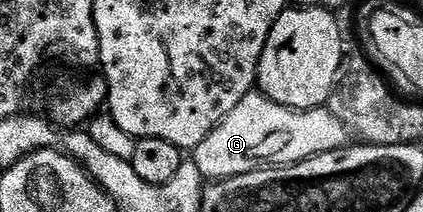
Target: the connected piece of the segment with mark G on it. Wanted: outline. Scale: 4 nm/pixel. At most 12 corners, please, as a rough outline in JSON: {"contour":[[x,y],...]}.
{"contour":[[250,93],[191,153],[202,178],[340,151],[327,109]]}

